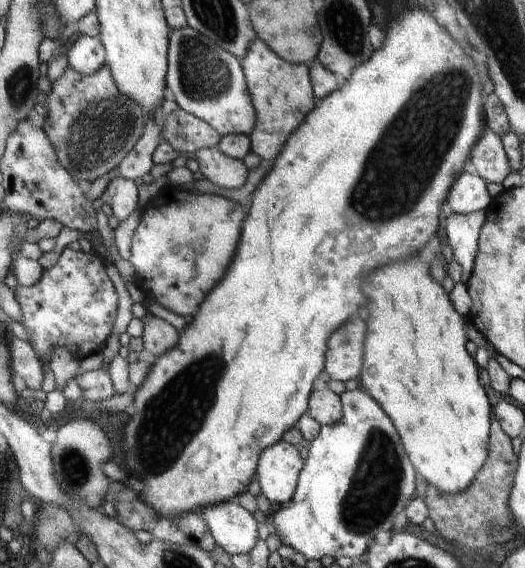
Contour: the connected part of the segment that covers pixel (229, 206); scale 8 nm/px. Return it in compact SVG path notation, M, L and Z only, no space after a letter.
M170 185L165 189L162 189L155 197L151 198L142 209L141 219L131 240L131 256L129 258L129 262L135 268L135 278L139 287L150 297L153 297L153 299L155 299L159 305L164 307L164 309L177 313L177 315L181 315L184 318L195 317L195 315L197 315L197 311L199 311L199 306L203 303L203 299L207 299L207 295L209 295L211 287L213 287L215 283L219 283L219 281L221 281L221 277L225 275L225 269L227 269L229 261L231 261L231 259L233 259L233 255L235 255L237 243L239 243L239 235L241 235L239 225L243 223L245 215L249 215L249 211L245 211L245 208L246 207L243 207L243 205L239 205L239 203L235 203L235 201L231 201L231 199L227 199L221 194L195 194L185 189L179 189L175 185Z

